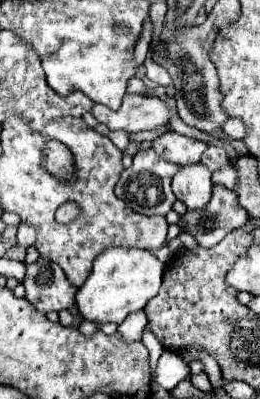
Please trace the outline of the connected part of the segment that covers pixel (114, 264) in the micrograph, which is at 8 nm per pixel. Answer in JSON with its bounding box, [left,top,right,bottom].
[76,247,164,323]

